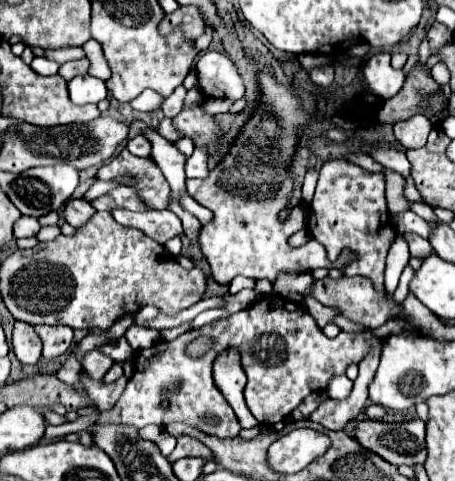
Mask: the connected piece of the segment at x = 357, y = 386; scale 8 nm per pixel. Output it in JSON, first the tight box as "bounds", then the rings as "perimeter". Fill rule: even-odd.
{"bounds":[309,339,381,431],"perimeter":[[[373,339],[371,341],[371,351],[367,353],[367,357],[361,359],[359,363],[359,375],[353,381],[353,391],[347,399],[343,401],[335,401],[335,399],[325,399],[311,415],[309,419],[315,423],[321,423],[325,429],[331,431],[341,431],[345,429],[345,425],[349,421],[353,421],[359,413],[363,413],[365,405],[367,405],[367,387],[375,375],[375,369],[379,365],[379,357],[381,357],[381,339]]]}

